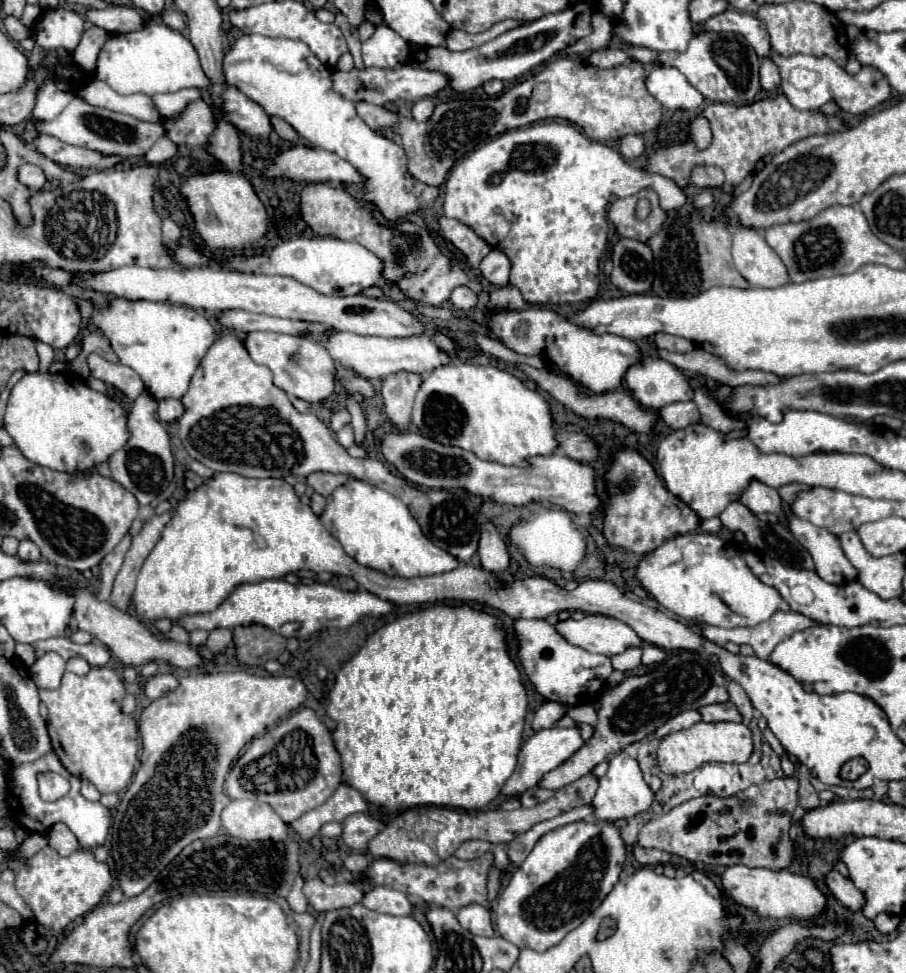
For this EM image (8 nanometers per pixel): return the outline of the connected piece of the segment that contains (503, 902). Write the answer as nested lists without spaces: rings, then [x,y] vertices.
[[[578,820],[556,830],[546,832],[528,854],[528,858],[520,864],[520,868],[512,874],[508,886],[498,894],[496,908],[496,926],[498,934],[508,942],[522,948],[532,948],[536,952],[544,952],[556,946],[570,930],[580,926],[594,908],[608,896],[612,886],[618,882],[626,860],[626,844],[620,836],[620,830],[610,822],[586,822]]]

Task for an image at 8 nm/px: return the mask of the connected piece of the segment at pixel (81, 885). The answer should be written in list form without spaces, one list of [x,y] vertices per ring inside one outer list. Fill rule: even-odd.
[[[46,846],[30,860],[24,862],[16,874],[16,890],[32,908],[34,918],[48,930],[62,932],[70,922],[94,910],[110,892],[112,872],[106,862],[98,862],[92,850],[76,850],[70,856],[60,856],[54,848]]]

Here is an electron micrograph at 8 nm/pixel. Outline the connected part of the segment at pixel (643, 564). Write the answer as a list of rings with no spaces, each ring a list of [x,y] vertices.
[[[708,532],[666,540],[640,560],[636,576],[664,608],[690,622],[720,628],[756,626],[766,622],[776,610],[790,610],[778,590],[762,584],[750,572],[736,542],[726,540],[724,548],[724,540]]]

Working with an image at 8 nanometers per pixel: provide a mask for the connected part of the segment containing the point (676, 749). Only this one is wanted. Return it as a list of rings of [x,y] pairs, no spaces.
[[[698,722],[660,740],[658,766],[664,774],[686,774],[706,762],[746,762],[752,754],[752,732],[742,722]]]

